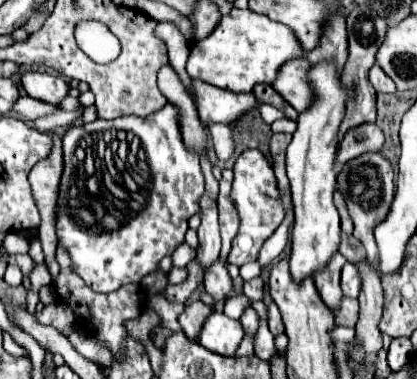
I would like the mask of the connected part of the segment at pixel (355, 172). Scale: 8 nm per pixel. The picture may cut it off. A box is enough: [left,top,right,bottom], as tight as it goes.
[337,153,393,267]

